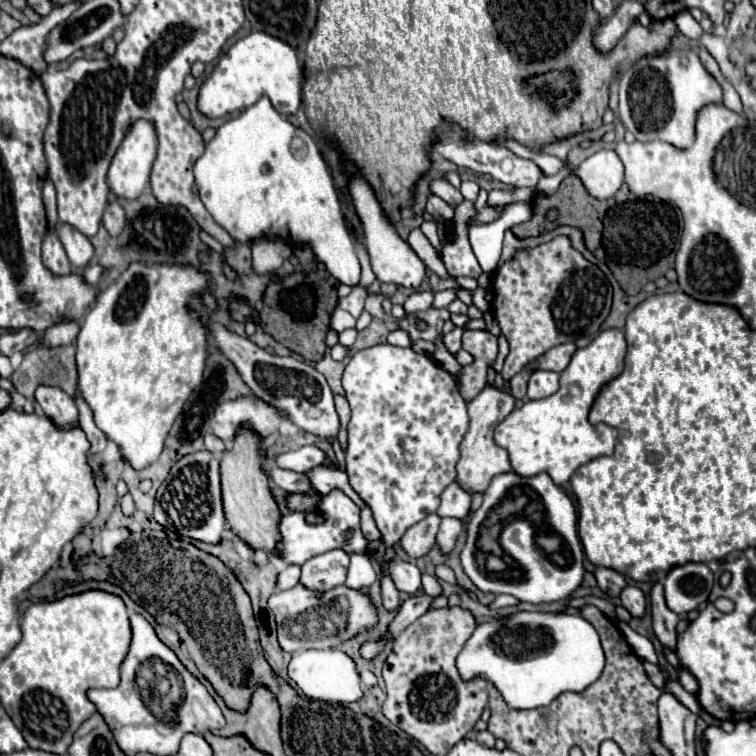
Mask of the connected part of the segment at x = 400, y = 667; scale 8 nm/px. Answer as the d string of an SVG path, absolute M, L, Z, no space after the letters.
M445 607L427 611L395 639L383 667L387 685L383 715L423 743L433 755L447 755L475 727L487 707L487 683L481 679L465 683L455 667L455 657L475 627L477 623L467 609Z

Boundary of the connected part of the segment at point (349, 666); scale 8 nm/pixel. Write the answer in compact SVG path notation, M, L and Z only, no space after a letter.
M337 649L297 651L297 653L293 653L293 657L289 661L287 673L289 673L291 681L295 681L295 685L309 699L327 701L327 703L351 703L351 701L359 701L363 695L355 663L345 653L341 653Z

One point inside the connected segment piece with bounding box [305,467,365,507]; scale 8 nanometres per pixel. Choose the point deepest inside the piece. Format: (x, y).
(323, 480)

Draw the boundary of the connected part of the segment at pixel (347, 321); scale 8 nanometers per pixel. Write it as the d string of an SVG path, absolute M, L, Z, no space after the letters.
M335 309L333 319L331 319L331 329L335 329L337 333L341 333L341 331L353 327L353 325L355 325L355 317L351 313L347 313L343 309Z

